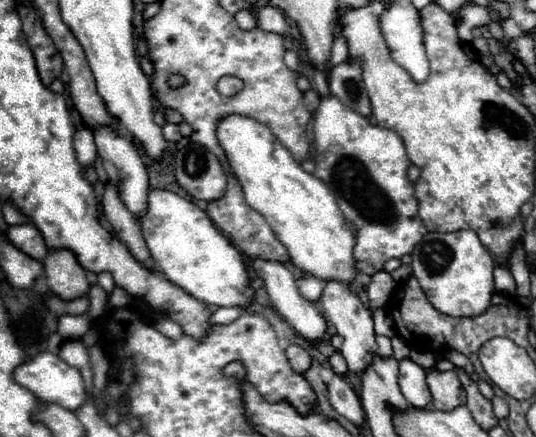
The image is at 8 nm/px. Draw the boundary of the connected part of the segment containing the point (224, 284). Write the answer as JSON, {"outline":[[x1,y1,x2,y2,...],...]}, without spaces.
{"outline":[[151,190,149,212,141,220,141,230,157,270,193,298,213,306,239,308,247,308,253,302,245,258,197,204,169,190]]}

